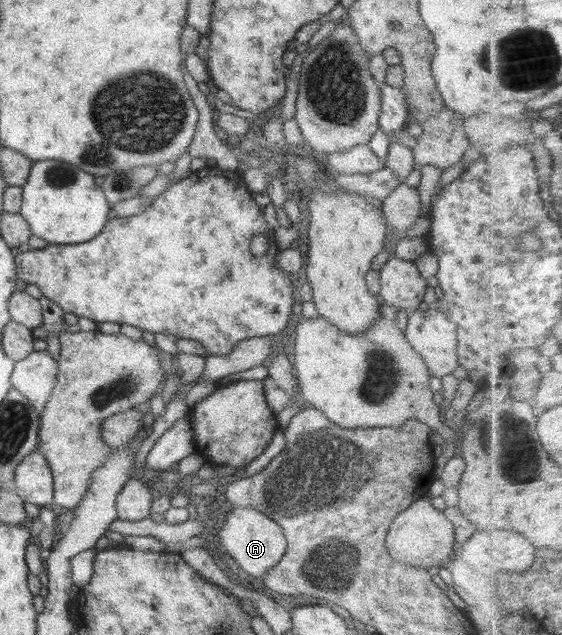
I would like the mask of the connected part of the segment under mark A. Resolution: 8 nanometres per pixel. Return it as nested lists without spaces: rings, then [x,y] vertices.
[[[229,507],[225,515],[224,525],[218,528],[220,547],[225,549],[246,573],[262,577],[266,571],[278,565],[287,549],[287,539],[278,523],[253,508]]]

